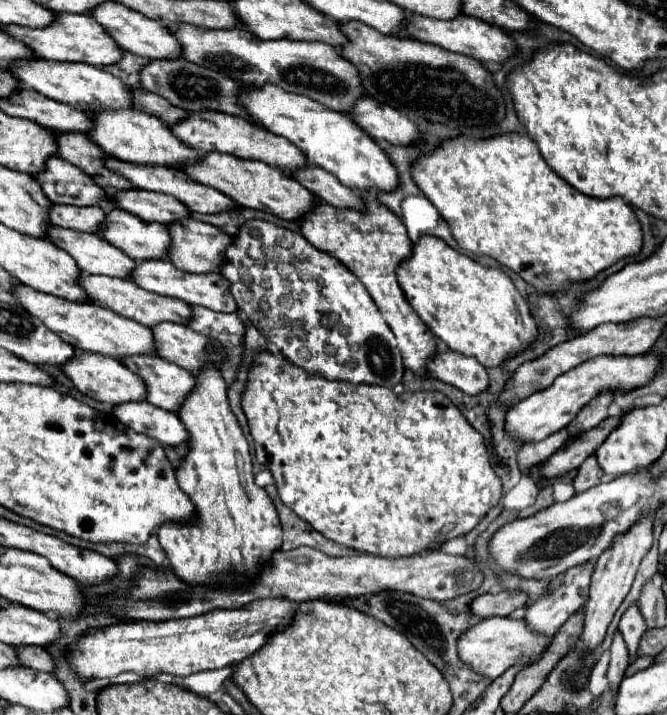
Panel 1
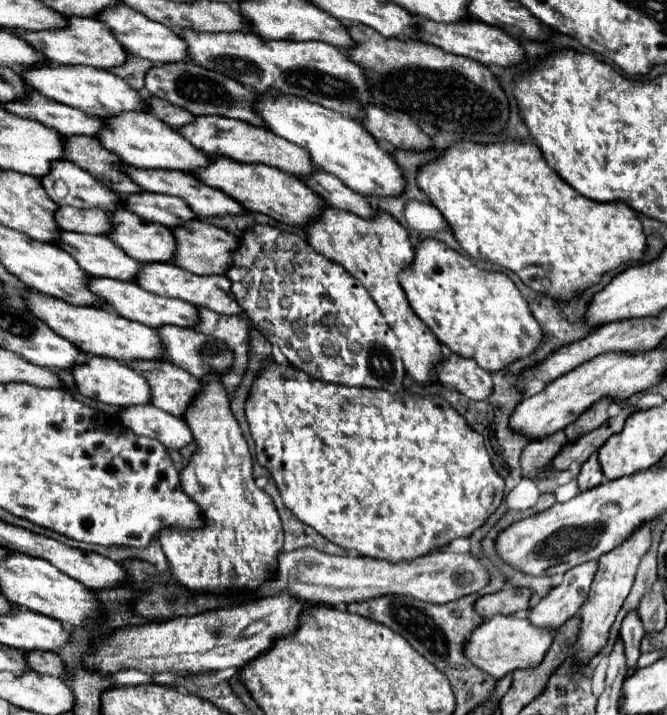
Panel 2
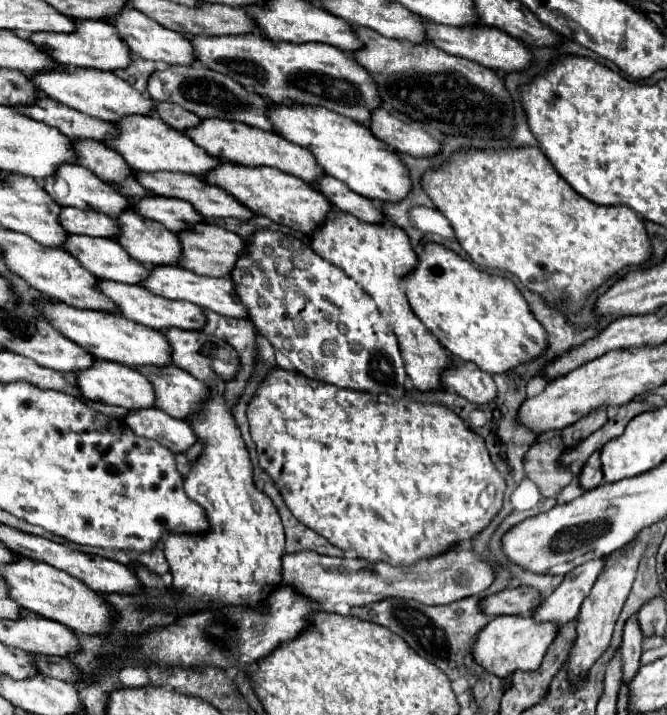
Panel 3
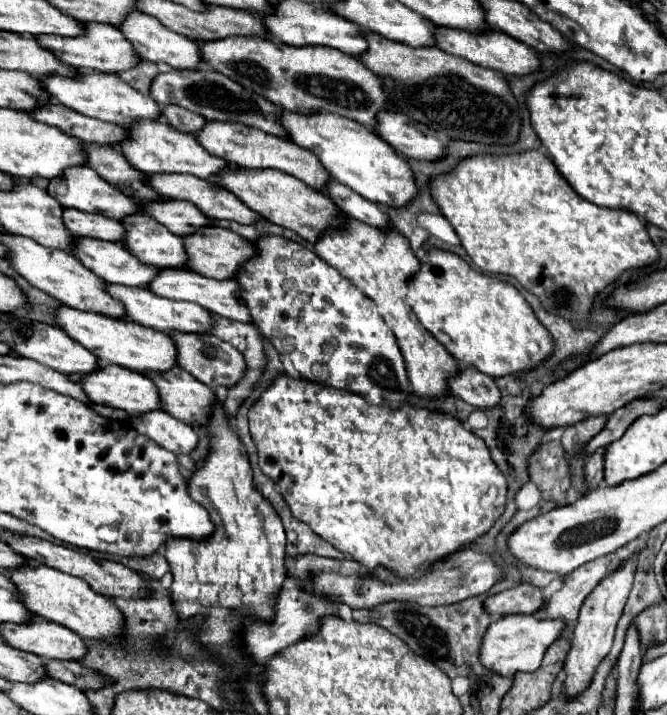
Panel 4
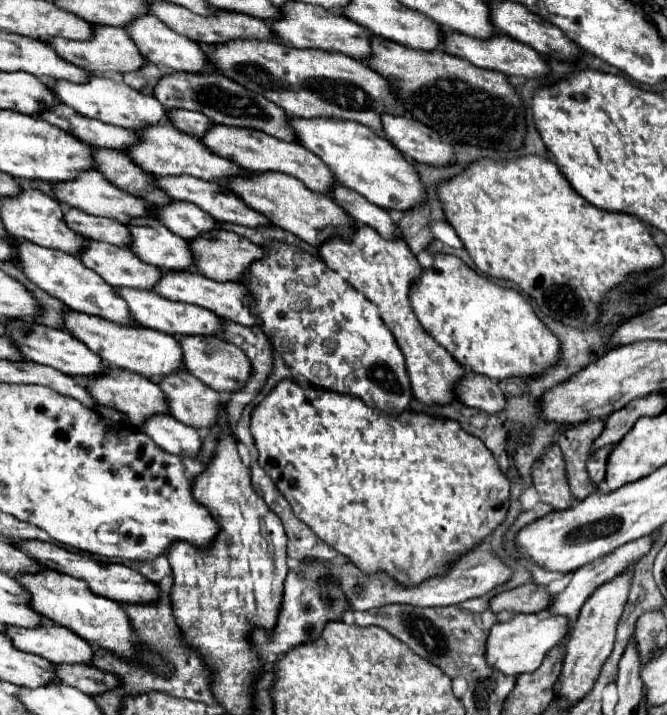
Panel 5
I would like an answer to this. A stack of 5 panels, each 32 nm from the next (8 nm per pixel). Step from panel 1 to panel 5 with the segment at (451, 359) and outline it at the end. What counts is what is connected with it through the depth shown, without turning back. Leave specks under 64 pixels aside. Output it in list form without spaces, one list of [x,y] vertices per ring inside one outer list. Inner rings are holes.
[[[466,372],[464,380],[460,380],[460,384],[456,386],[456,394],[462,404],[466,404],[468,408],[476,408],[484,414],[500,414],[502,410],[506,410],[504,392],[486,376]]]

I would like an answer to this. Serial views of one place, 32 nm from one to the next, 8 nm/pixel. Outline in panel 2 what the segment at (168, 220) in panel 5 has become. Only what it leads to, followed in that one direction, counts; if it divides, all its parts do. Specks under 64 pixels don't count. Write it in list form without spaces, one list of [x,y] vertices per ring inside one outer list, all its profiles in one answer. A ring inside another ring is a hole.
[[[142,192],[142,194],[130,194],[124,196],[128,200],[128,210],[138,214],[144,220],[158,222],[170,230],[196,220],[196,214],[192,208],[176,198],[176,196],[164,196],[164,194],[154,194],[154,192]]]

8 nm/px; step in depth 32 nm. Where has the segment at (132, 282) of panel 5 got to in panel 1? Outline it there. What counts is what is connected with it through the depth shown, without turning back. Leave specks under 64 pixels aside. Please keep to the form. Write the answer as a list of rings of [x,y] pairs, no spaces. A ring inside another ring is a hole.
[[[52,228],[52,242],[66,250],[86,274],[130,278],[132,270],[136,268],[136,260],[120,252],[100,234]]]

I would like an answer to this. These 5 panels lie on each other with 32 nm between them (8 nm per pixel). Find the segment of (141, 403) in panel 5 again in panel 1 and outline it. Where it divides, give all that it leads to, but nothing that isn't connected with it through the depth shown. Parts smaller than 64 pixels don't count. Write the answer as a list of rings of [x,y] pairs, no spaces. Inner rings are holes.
[[[80,350],[80,356],[84,356],[84,360],[72,360],[72,364],[68,364],[68,368],[62,368],[70,380],[74,382],[74,386],[84,394],[90,396],[98,402],[108,402],[108,404],[124,404],[124,402],[142,402],[146,400],[146,384],[144,380],[134,374],[130,368],[126,368],[120,360],[116,358],[108,358],[108,356],[96,356],[96,354],[88,354]]]

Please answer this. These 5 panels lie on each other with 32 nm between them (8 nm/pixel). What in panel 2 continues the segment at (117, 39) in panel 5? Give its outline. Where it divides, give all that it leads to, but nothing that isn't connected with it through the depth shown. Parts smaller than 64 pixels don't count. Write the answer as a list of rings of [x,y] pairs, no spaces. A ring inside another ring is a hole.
[[[66,18],[68,20],[68,28],[64,30],[56,30],[56,32],[24,32],[22,38],[28,40],[28,44],[32,44],[38,52],[46,54],[46,58],[50,62],[56,64],[70,64],[70,66],[92,66],[92,68],[114,68],[114,66],[122,66],[128,58],[126,48],[116,40],[116,36],[112,34],[112,30],[96,20],[96,18]]]

